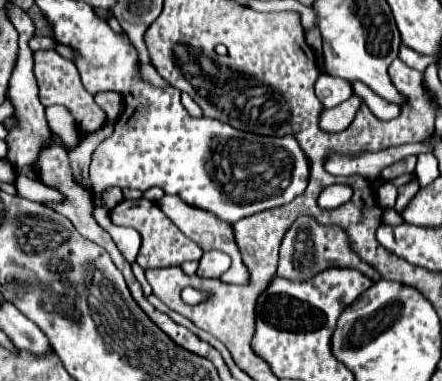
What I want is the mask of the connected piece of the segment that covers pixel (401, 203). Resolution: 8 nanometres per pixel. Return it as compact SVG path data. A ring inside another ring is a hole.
M416 176L410 180L410 182L406 182L404 186L400 186L398 188L398 200L396 200L396 210L398 212L402 212L404 210L404 206L408 204L408 200L414 196L414 192L418 192L418 188L420 188L420 184L418 184L418 180L416 180Z

